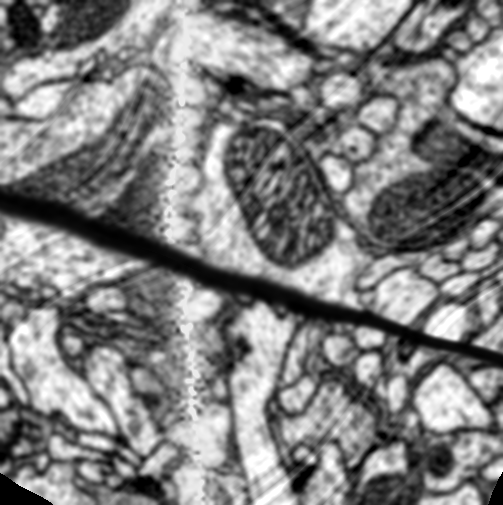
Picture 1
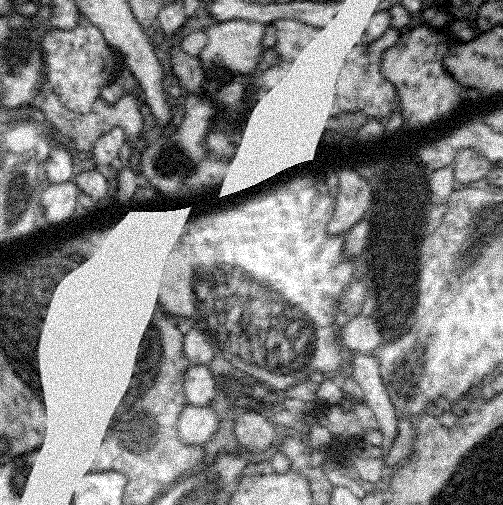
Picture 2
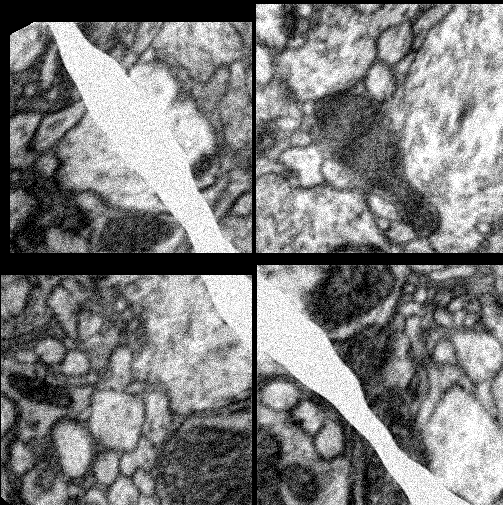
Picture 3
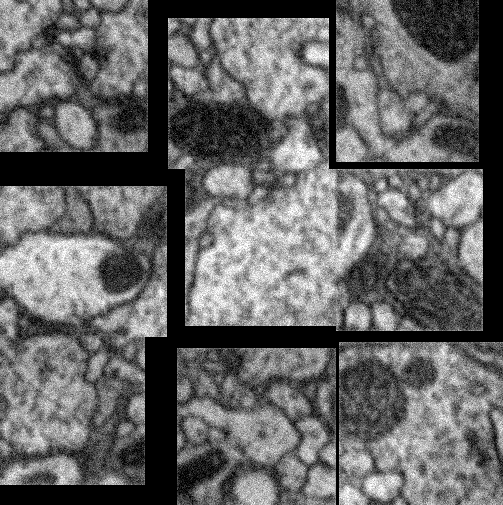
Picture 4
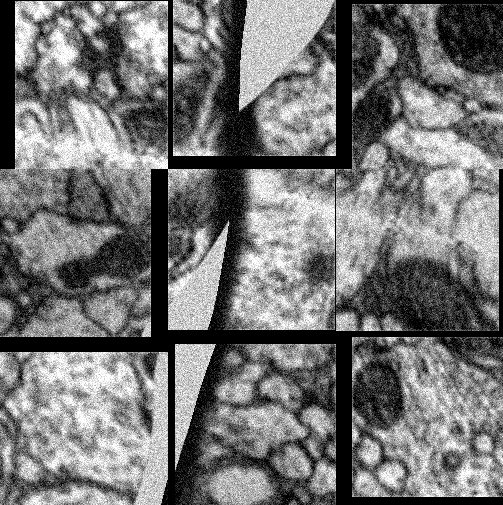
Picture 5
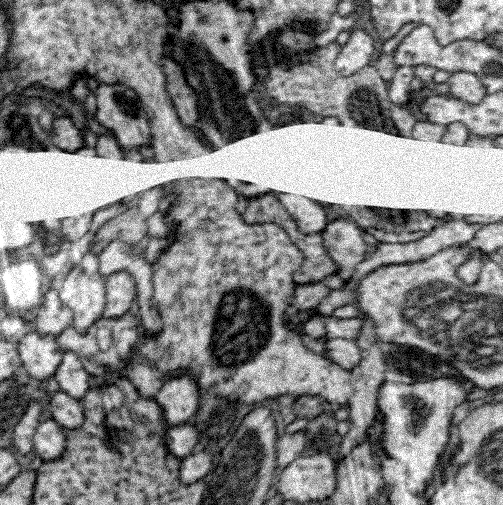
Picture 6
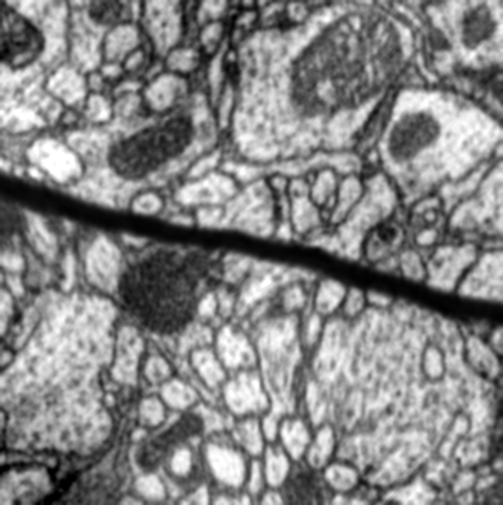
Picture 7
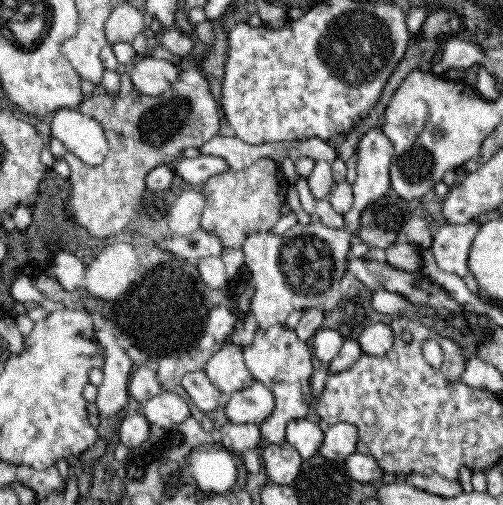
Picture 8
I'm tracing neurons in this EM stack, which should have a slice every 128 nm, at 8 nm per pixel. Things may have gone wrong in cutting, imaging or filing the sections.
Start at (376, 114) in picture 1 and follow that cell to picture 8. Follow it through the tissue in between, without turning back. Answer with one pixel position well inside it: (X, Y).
(378, 339)

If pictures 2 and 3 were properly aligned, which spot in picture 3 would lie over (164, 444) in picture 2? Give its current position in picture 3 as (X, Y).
(330, 482)

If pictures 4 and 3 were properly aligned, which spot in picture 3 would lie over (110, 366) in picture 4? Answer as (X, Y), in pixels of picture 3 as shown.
(50, 297)

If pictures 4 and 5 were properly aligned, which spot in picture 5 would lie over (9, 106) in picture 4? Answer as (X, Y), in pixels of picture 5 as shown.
(27, 99)

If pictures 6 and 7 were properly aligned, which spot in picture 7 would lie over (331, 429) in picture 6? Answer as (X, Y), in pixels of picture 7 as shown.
(418, 227)

